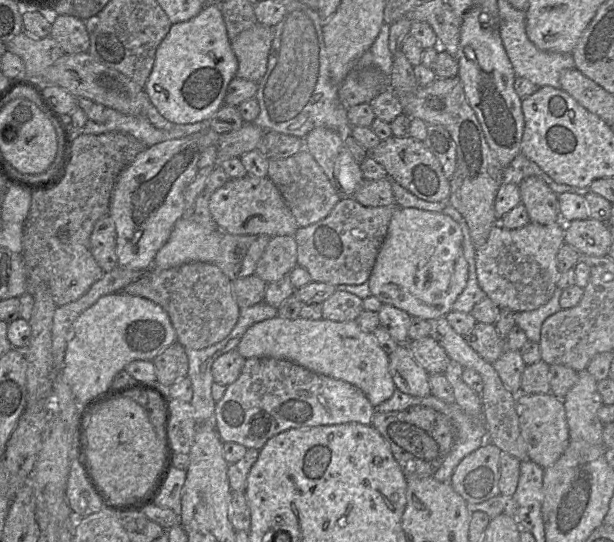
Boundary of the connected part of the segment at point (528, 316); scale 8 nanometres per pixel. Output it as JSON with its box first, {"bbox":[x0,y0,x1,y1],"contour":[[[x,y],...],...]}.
{"bbox":[515,287,562,343],"contour":[[[557,287],[550,300],[535,310],[515,313],[515,324],[525,332],[528,340],[539,343],[543,322],[561,310],[562,291]]]}

